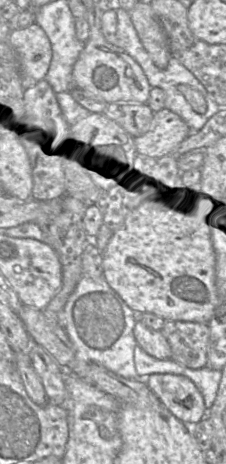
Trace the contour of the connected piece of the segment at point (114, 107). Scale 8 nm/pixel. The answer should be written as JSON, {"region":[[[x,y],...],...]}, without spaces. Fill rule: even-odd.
{"region":[[[111,103],[107,105],[104,115],[115,121],[132,137],[145,133],[154,112],[146,104]]]}

